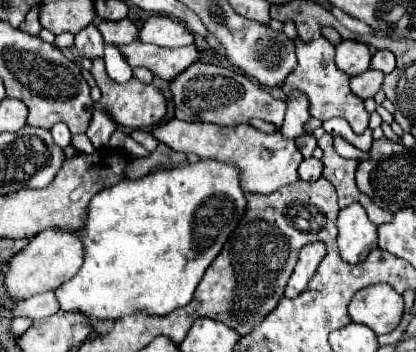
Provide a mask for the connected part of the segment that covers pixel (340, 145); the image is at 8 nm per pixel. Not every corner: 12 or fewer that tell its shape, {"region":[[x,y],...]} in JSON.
{"region":[[340,136],[334,137],[336,152],[344,158],[366,160],[358,149]]}

